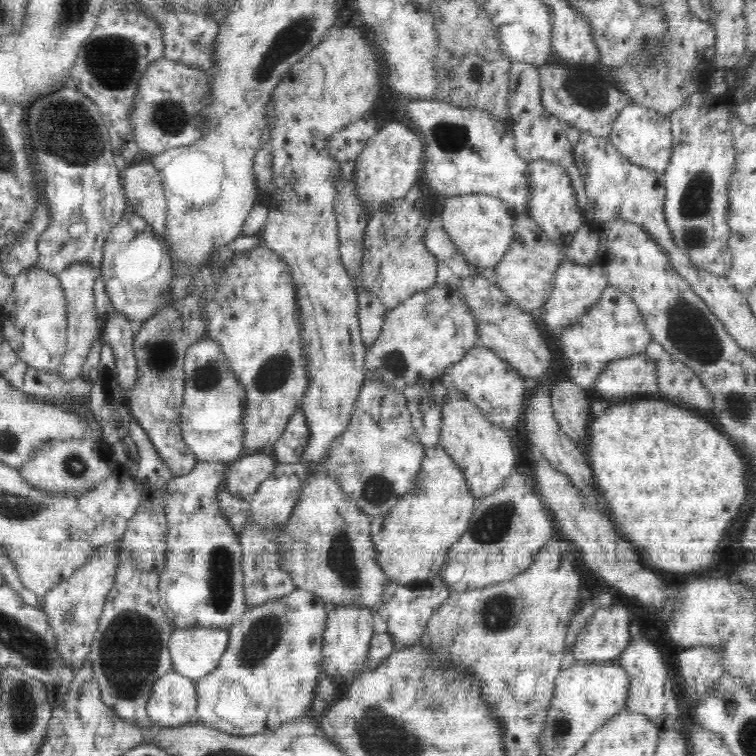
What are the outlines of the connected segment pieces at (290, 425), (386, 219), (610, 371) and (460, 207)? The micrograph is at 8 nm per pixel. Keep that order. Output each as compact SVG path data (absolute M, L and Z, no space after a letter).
M299 408L288 419L284 432L272 448L277 465L299 463L306 442L308 442L308 425L304 413Z
M424 198L410 204L404 199L393 202L391 207L380 209L370 216L365 228L363 238L363 263L361 270L361 282L363 289L375 294L381 303L390 309L396 308L401 302L410 298L413 294L428 290L436 280L436 257L424 247L424 230L427 229L428 219L424 216Z
M644 353L611 361L594 383L592 394L608 394L608 398L656 398L656 362Z
M467 194L446 197L440 212L442 229L448 233L450 241L462 253L464 261L474 272L495 267L506 254L512 242L514 217L510 217L510 208L495 196L488 194Z

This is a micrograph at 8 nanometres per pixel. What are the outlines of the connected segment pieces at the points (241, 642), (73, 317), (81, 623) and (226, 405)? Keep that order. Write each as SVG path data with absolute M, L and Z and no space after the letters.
M295 589L292 593L282 597L281 599L270 601L260 606L260 608L254 608L254 610L248 610L242 615L239 621L234 621L234 624L228 630L228 646L222 654L218 666L212 672L206 674L202 678L196 680L196 700L197 710L194 714L193 721L202 722L204 725L212 727L220 732L224 732L230 735L236 736L250 736L253 734L260 734L266 731L275 731L278 727L282 726L286 722L294 720L294 718L300 718L306 714L308 706L313 704L314 690L320 678L322 678L322 642L325 626L327 610L324 603L320 601L316 595Z
M72 262L58 274L67 302L67 350L63 362L57 368L64 380L76 378L80 374L87 358L92 354L92 347L101 337L102 321L95 307L95 280L100 276L101 269L84 262Z
M120 538L104 546L98 546L92 550L88 562L84 562L72 576L53 586L43 596L44 602L40 602L56 637L58 652L62 660L74 671L78 670L84 658L89 656L106 597L116 582L120 550Z
M201 339L199 342L192 344L186 352L183 368L185 390L180 420L182 441L194 453L197 463L222 462L231 464L244 454L242 450L242 434L244 434L242 424L244 424L244 421L241 418L242 400L245 398L244 386L238 383L236 375L230 371L219 344L214 340Z

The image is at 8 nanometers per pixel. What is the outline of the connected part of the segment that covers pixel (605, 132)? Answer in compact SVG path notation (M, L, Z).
M599 60L566 65L548 63L538 66L541 101L546 113L556 117L566 128L576 128L596 138L608 138L618 115L628 106L626 93L612 87L612 78Z

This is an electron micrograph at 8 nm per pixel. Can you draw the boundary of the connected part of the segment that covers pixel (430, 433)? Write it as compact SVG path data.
M422 381L408 386L403 392L410 413L411 425L425 449L439 444L442 422L442 406L447 396L447 382Z

